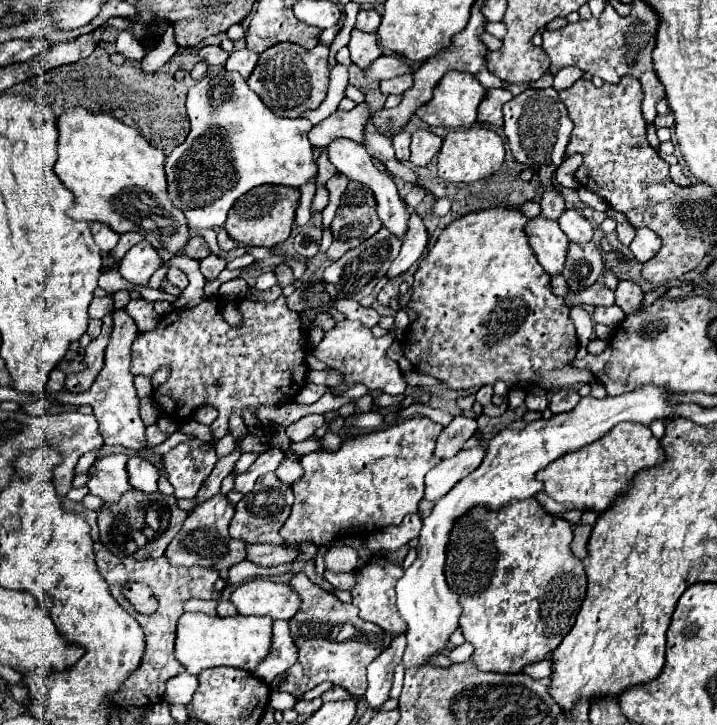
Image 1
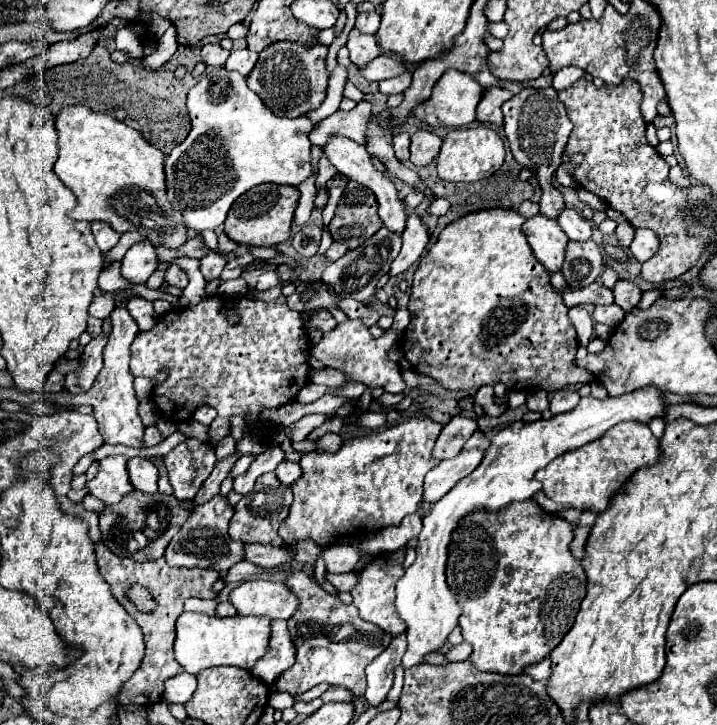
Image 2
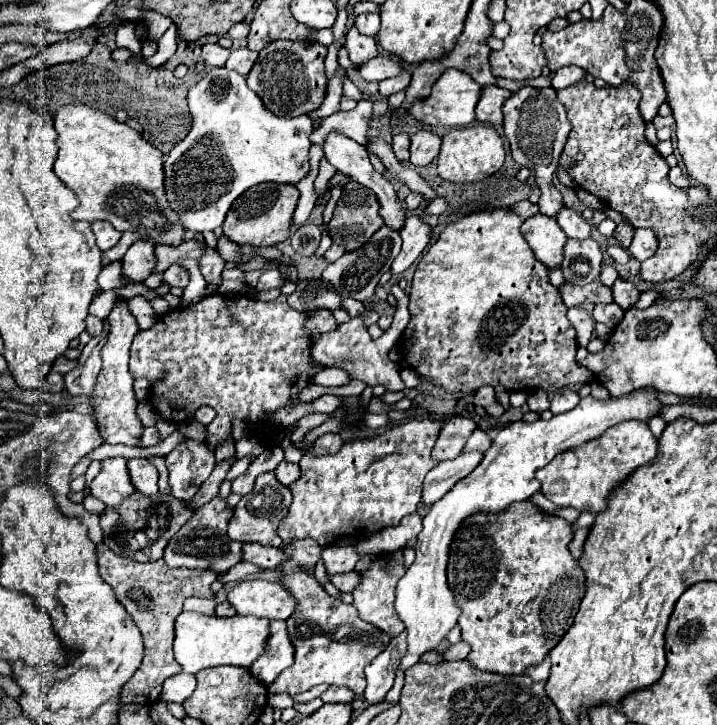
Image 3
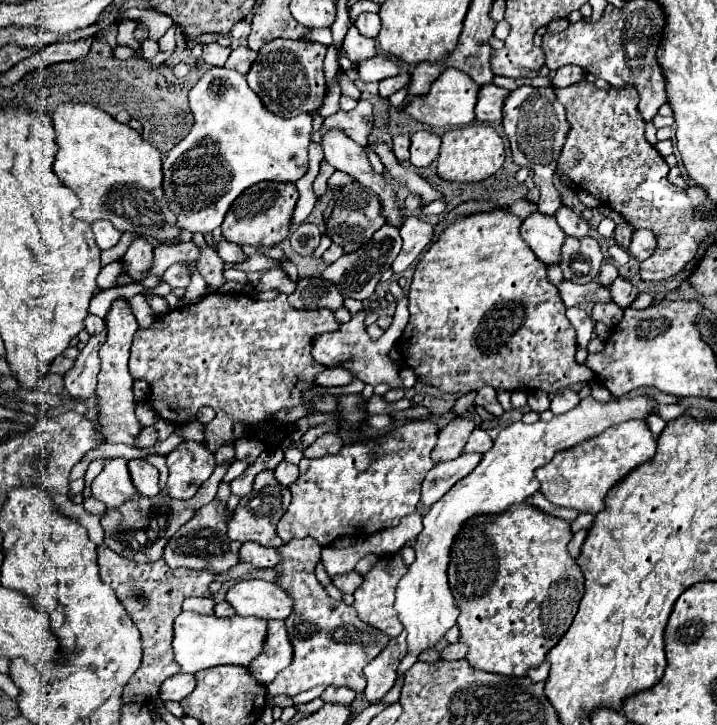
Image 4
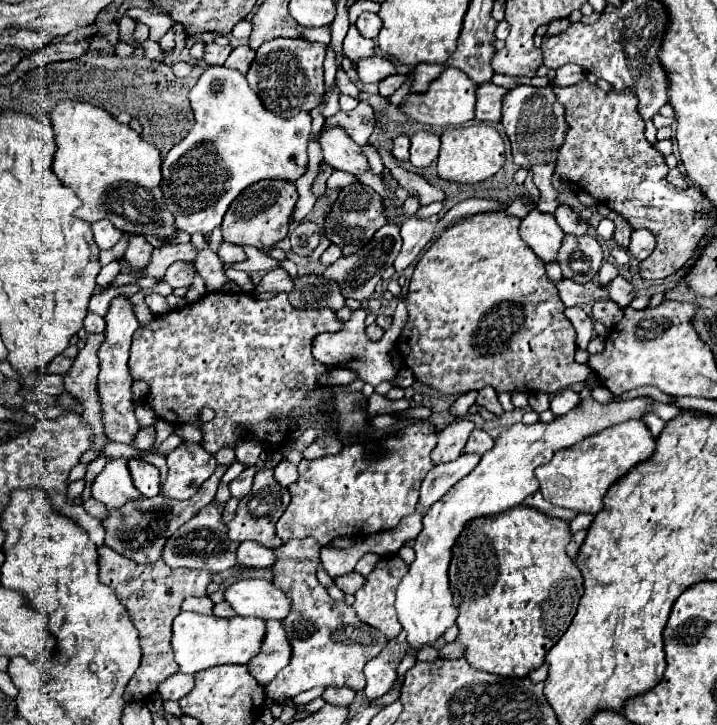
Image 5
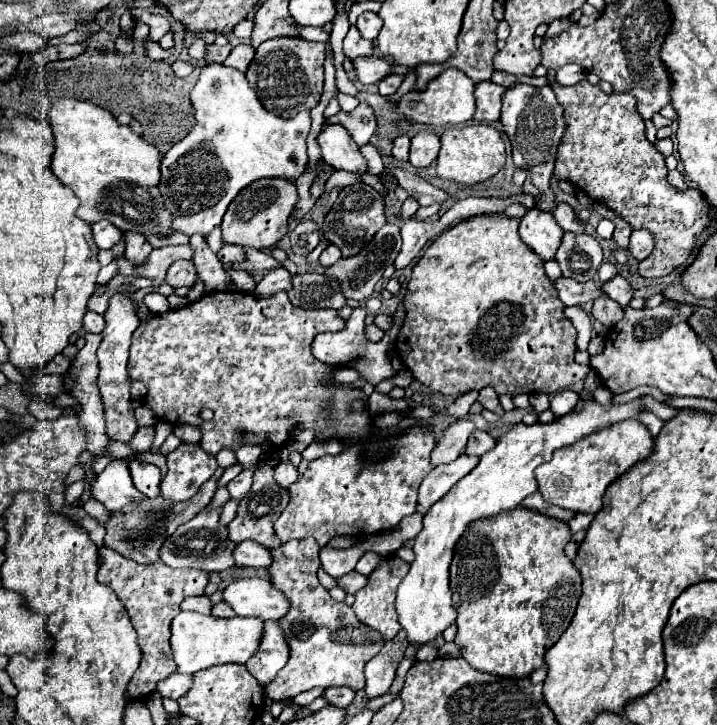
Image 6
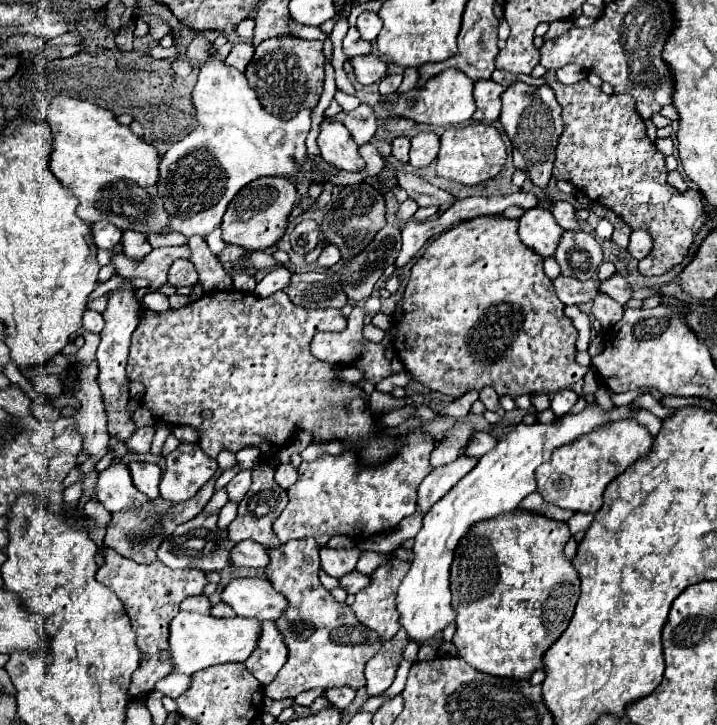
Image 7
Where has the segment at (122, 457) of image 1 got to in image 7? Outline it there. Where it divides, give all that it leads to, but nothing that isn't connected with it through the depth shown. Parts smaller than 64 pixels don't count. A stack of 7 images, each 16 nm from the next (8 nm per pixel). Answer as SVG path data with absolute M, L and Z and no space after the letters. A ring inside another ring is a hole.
M112 462L104 472L98 474L94 494L96 500L100 500L110 512L124 510L126 506L140 508L140 504L148 500L142 492L134 488L130 472L122 462Z

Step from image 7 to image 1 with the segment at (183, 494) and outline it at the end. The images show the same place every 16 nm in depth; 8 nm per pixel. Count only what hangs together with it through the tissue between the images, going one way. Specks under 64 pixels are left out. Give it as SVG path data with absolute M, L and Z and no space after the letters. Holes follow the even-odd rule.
M198 438L172 448L164 456L164 466L176 498L194 498L202 482L210 476L216 460L214 444L206 444Z

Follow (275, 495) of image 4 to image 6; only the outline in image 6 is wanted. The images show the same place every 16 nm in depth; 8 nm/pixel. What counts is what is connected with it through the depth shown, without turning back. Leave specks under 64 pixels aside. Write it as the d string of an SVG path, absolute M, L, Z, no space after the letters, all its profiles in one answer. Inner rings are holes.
M262 466L256 470L254 474L254 484L250 488L250 492L240 500L238 504L238 512L236 518L228 524L228 538L232 542L244 542L244 540L254 540L266 548L278 548L282 542L280 538L274 534L274 522L278 520L278 516L284 512L284 508L288 506L288 490L280 488L274 480L274 468L272 466Z

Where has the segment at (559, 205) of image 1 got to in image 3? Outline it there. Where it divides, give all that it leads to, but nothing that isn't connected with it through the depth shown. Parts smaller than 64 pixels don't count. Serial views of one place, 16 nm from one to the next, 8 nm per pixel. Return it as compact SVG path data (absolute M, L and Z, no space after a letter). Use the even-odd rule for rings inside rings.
M524 86L520 92L512 94L512 98L504 102L502 112L504 112L504 134L510 142L514 160L520 166L530 168L534 172L534 180L542 190L542 196L538 202L540 214L556 218L558 212L564 208L564 202L562 202L562 194L554 188L552 178L560 164L560 154L568 140L568 132L572 130L572 124L566 118L566 110L556 98L556 90Z

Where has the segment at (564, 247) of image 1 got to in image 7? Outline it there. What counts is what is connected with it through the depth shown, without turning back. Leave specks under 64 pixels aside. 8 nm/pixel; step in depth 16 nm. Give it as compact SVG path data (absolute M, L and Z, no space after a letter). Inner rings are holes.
M536 206L526 210L526 214L520 218L518 234L520 240L536 254L540 254L542 258L552 258L558 248L562 228L556 224L554 216L548 210Z

